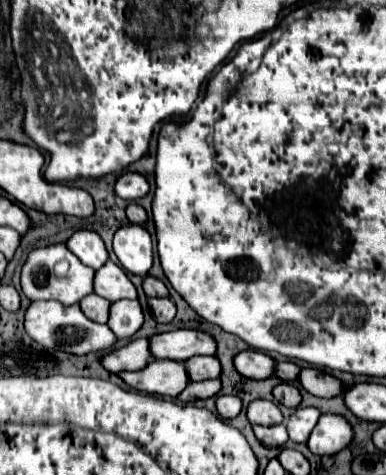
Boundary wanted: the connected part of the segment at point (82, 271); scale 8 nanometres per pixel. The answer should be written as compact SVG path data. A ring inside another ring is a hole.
M58 243L58 245L52 245L52 247L44 247L44 249L34 249L30 255L28 255L28 261L24 263L22 267L22 291L24 295L30 299L30 301L38 301L38 299L56 299L64 305L74 305L78 303L82 297L90 295L94 291L92 287L92 281L94 281L94 269L92 267L86 267L72 251L68 251L68 247L64 243ZM66 259L70 263L70 269L66 273L66 277L54 277L52 269L58 261Z

